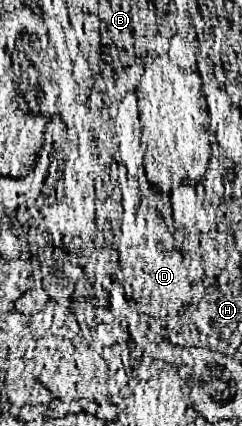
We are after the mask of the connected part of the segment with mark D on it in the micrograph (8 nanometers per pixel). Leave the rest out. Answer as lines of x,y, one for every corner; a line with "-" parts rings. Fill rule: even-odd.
126,211
122,221
122,233
118,241
120,273
118,279
124,285
126,295
138,305
138,309
156,319
176,315
182,307
190,305
194,291
186,277
186,265
172,247
172,237
164,231
160,217
144,211

